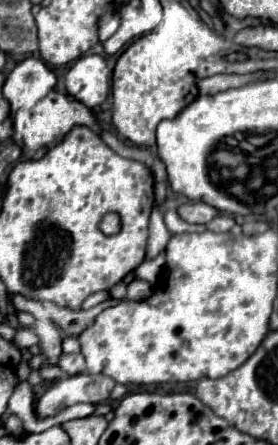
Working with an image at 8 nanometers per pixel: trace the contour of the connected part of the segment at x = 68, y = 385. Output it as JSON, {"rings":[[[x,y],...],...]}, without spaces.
{"rings":[[[72,375],[56,381],[34,405],[38,419],[60,413],[76,403],[102,403],[110,397],[116,381],[106,375]]]}

